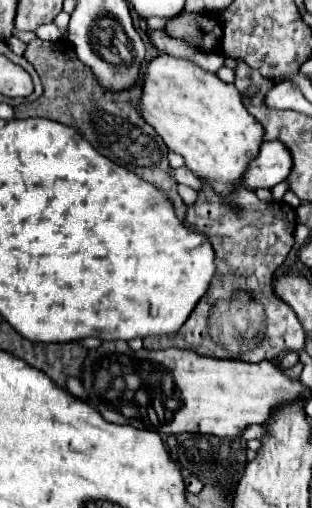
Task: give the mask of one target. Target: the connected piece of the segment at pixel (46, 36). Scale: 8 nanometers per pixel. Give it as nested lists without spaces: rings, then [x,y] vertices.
[[[43,24],[35,30],[35,34],[41,38],[41,40],[59,40],[61,34],[59,34],[59,28],[55,24]]]

